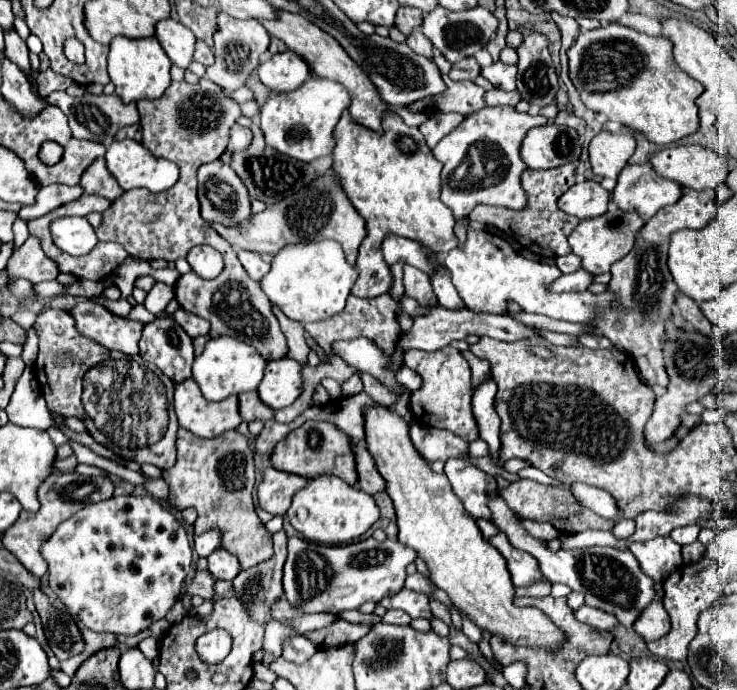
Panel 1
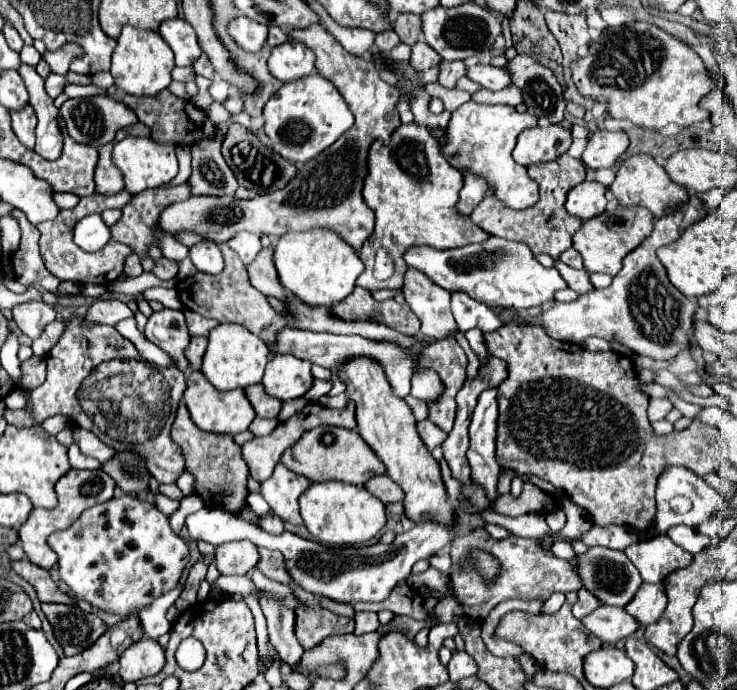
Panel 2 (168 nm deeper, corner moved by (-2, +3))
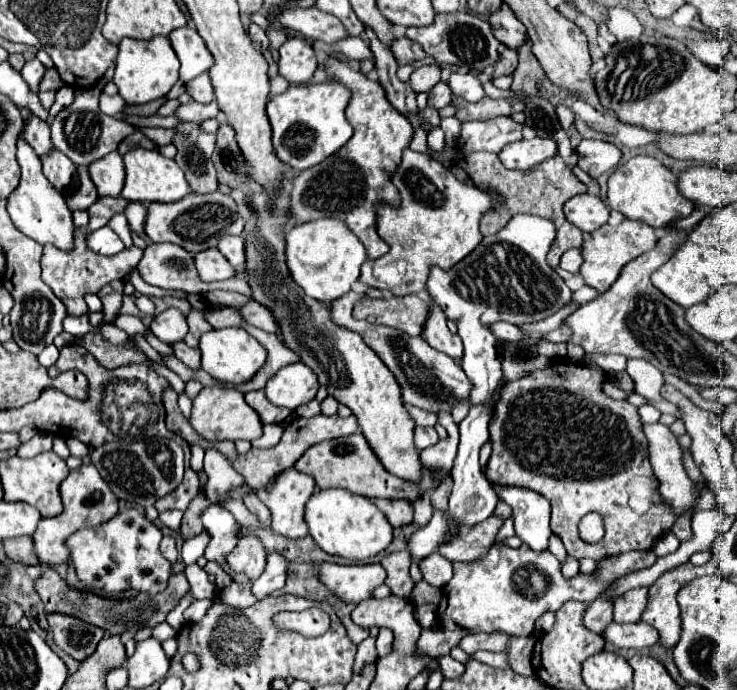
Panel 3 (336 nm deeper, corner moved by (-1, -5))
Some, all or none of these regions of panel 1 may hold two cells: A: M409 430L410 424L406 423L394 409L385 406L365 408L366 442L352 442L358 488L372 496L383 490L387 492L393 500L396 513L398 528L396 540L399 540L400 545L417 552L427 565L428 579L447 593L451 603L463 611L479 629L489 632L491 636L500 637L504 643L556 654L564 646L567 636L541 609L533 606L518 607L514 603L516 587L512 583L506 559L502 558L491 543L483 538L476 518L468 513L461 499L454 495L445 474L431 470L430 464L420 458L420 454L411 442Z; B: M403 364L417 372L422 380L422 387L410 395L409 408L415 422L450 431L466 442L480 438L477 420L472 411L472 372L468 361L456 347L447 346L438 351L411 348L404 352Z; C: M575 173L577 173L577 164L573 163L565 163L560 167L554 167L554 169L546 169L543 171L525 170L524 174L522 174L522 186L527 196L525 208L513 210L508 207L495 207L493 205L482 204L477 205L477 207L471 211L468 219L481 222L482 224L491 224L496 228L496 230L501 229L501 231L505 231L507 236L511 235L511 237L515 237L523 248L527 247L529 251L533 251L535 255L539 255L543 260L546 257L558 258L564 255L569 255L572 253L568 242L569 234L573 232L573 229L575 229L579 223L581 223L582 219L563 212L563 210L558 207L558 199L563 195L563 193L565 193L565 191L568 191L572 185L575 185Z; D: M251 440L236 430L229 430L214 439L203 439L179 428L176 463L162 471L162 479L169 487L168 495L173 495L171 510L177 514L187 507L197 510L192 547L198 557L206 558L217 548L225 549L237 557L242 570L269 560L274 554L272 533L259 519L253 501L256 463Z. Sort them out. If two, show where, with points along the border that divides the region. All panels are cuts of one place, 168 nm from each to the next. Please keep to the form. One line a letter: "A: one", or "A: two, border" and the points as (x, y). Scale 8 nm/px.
A: two, border (365, 443), (364, 445), (372, 456), (376, 470), (385, 482), (384, 489)
B: one
C: one
D: two, border (195, 536), (206, 530), (216, 529), (221, 535), (220, 547)

